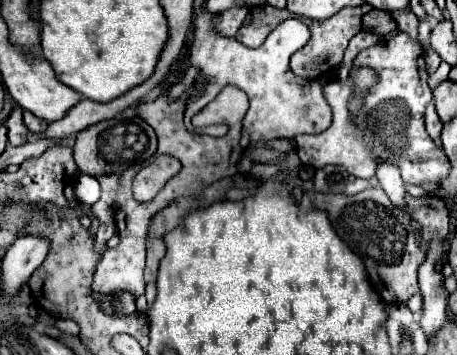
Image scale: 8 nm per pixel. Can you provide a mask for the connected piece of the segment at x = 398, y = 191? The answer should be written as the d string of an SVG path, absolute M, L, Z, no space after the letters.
M380 161L378 171L376 171L376 179L380 181L380 187L386 191L386 195L390 197L390 201L406 211L406 185L400 177L400 169L398 165L390 163L390 161Z

